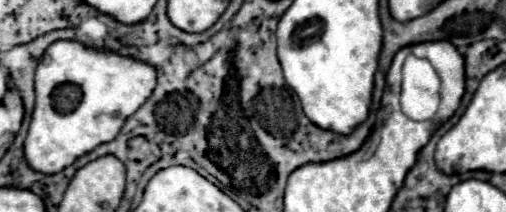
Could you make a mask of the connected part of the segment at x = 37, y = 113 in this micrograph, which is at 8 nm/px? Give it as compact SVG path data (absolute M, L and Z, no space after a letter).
M57 40L53 42L43 58L39 60L35 72L35 110L31 116L31 126L25 138L25 158L29 166L43 174L57 174L71 166L79 156L91 152L103 142L111 142L123 128L125 120L139 110L139 106L151 96L157 84L157 70L143 60L133 56L121 56L107 48L89 48L77 40Z

